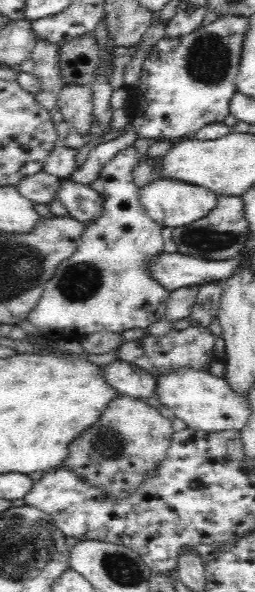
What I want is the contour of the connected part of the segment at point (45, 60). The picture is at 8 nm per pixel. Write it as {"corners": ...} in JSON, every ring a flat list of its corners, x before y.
{"corners":[[38,41,31,56,17,66,17,70,33,74,40,81,40,90,32,93,34,103,50,112,57,107,57,96,64,81,58,71,59,49,56,44,45,44]]}

